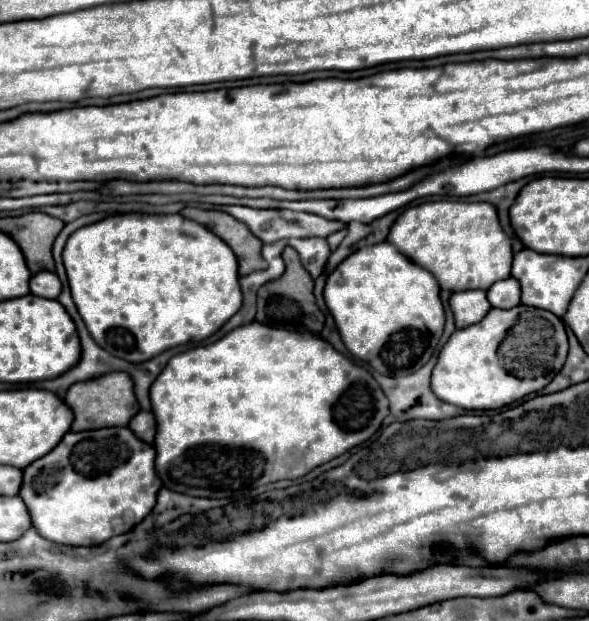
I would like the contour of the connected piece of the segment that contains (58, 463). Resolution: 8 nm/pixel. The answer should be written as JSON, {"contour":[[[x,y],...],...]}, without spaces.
{"contour":[[[128,426],[86,430],[86,432],[68,432],[62,442],[44,458],[38,458],[28,468],[24,468],[24,484],[20,488],[20,496],[26,502],[32,526],[46,540],[54,540],[58,544],[70,546],[100,546],[112,536],[130,532],[136,524],[140,524],[156,506],[158,490],[162,488],[162,480],[158,480],[158,472],[154,468],[154,446],[138,440]]]}

